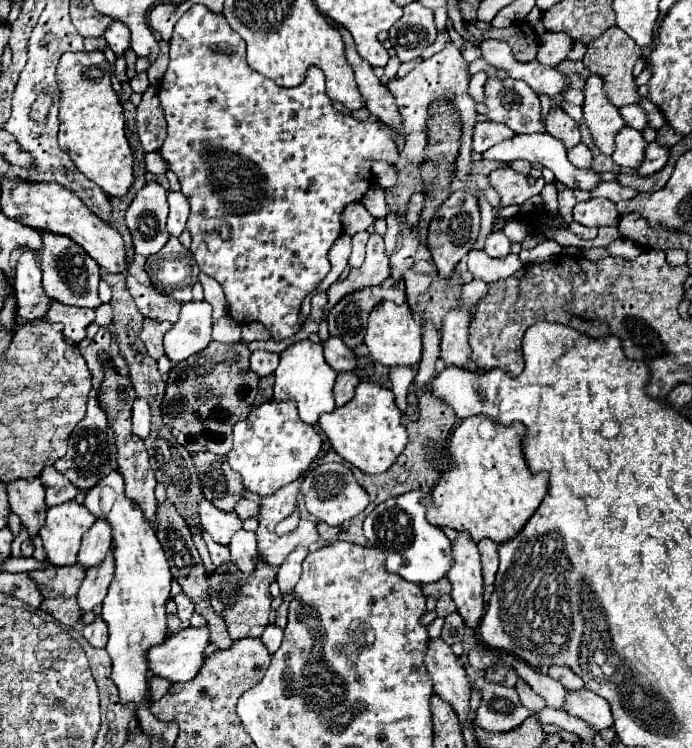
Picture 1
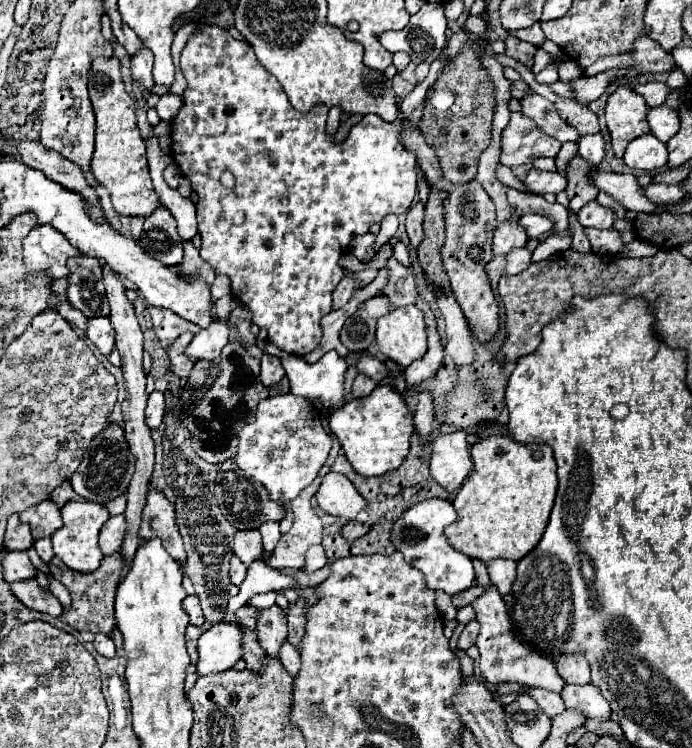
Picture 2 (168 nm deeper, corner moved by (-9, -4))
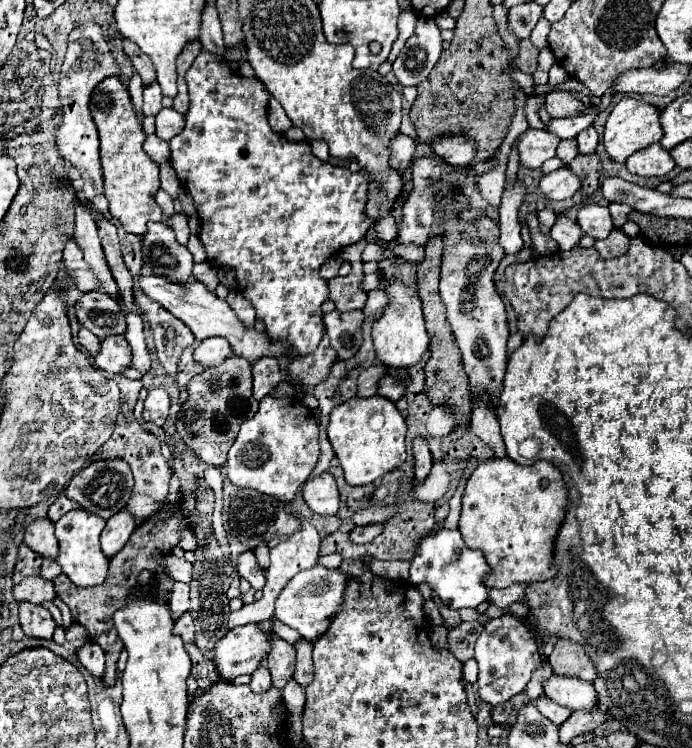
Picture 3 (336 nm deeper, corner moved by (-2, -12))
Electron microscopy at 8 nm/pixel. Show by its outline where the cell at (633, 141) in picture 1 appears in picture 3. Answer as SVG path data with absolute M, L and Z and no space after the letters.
M652 144L642 152L634 152L626 160L626 168L636 176L664 176L674 168L674 160L660 144Z

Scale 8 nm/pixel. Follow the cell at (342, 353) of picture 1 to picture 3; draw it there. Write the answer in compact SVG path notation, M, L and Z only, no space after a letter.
M384 376L384 378L380 378L378 394L384 396L384 398L388 398L388 400L392 400L392 402L396 402L400 396L404 396L404 386L402 386L402 382L398 382L396 378Z

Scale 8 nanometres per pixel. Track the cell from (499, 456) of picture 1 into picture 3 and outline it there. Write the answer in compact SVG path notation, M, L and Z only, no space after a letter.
M508 456L504 458L488 458L482 460L476 470L470 474L466 482L466 490L462 496L462 514L458 530L462 532L464 544L472 550L484 552L484 558L490 566L484 584L488 588L506 588L514 582L532 582L532 580L548 580L556 574L552 566L552 546L554 536L564 520L564 508L568 500L568 490L564 486L562 472L546 460L538 460L532 466L520 466Z

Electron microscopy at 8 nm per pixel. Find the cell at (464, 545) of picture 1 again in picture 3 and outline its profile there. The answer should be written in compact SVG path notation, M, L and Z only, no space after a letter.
M502 614L498 618L492 618L484 626L484 634L476 640L476 662L480 666L478 672L478 694L484 702L496 706L500 702L510 700L518 692L526 688L526 684L532 678L532 672L542 666L542 658L538 654L536 640L532 632L512 614Z

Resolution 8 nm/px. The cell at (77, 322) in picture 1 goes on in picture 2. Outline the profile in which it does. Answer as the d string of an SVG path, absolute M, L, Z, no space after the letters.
M95 318L95 320L89 320L87 324L87 338L99 348L101 354L109 356L111 350L115 348L115 330L109 322L109 318Z

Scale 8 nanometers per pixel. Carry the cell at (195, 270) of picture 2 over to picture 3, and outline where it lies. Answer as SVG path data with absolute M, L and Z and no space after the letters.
M202 262L202 264L194 264L194 268L192 268L192 276L198 280L198 282L202 282L208 290L216 290L216 286L218 286L218 270L216 270L216 266L212 266L210 262Z

